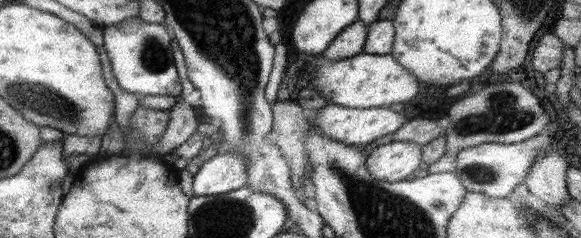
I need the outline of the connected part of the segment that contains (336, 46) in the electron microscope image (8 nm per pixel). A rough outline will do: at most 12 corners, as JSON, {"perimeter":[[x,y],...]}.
{"perimeter":[[359,19],[341,31],[323,55],[340,60],[361,54],[368,35]]}

